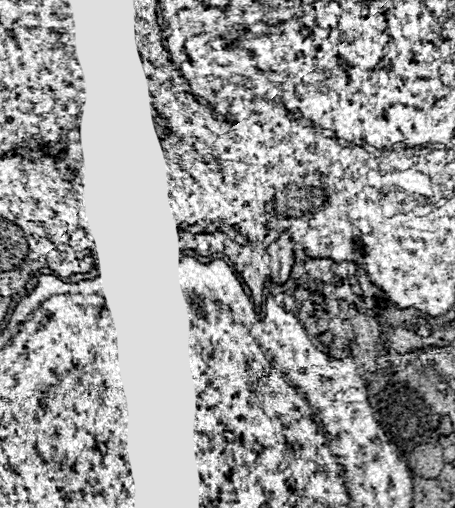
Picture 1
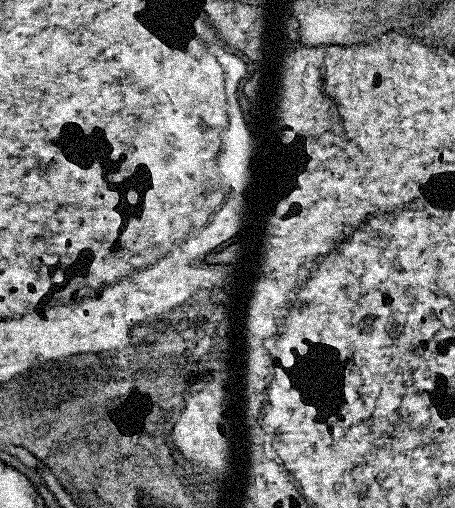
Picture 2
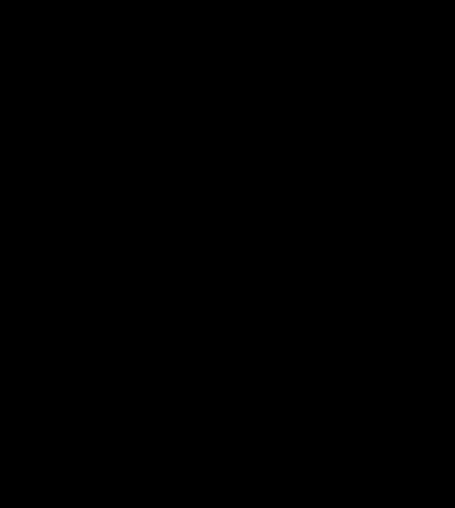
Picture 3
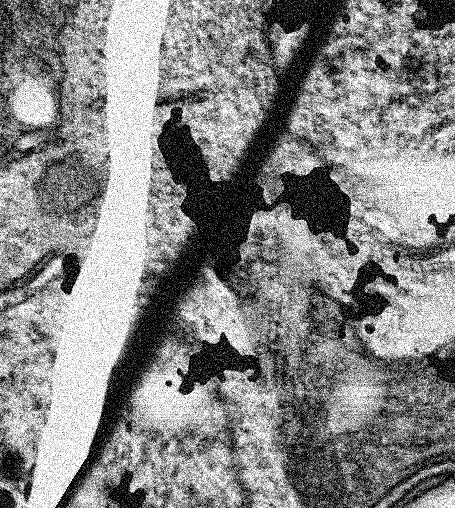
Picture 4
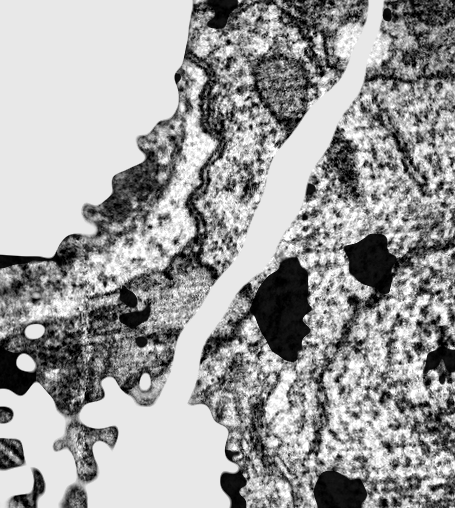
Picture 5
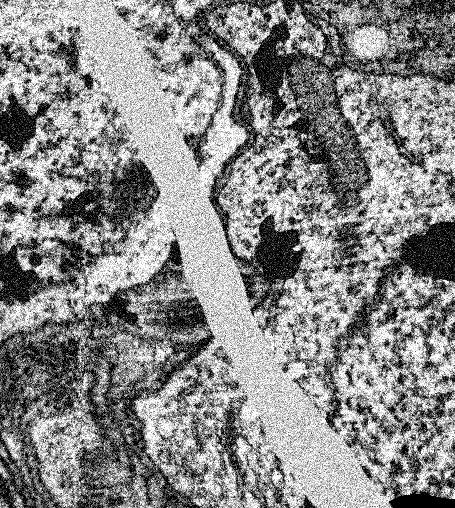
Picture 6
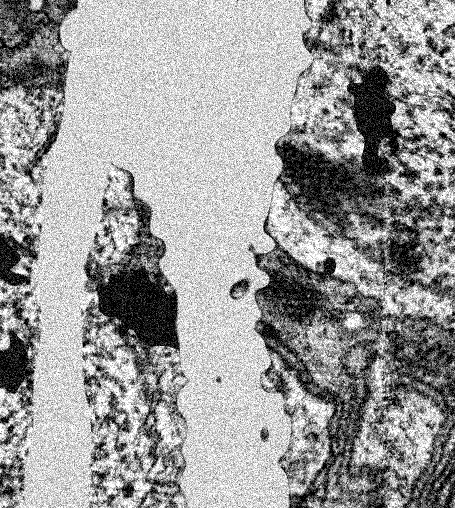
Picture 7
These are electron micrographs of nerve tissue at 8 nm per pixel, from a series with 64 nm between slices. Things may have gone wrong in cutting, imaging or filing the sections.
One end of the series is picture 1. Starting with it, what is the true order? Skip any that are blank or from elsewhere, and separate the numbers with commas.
1, 2, 4, 5, 6, 7

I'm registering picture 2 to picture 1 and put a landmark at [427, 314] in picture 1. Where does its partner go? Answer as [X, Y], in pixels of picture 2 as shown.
[175, 421]

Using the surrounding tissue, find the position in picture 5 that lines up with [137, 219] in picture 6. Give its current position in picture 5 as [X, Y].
[148, 208]

